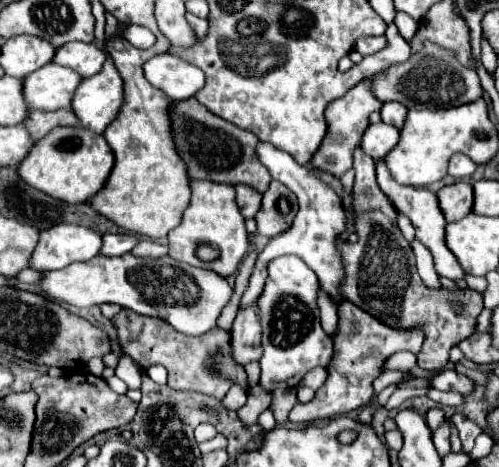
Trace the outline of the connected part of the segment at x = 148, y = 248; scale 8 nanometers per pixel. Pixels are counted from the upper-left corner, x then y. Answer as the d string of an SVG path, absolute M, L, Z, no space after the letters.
M140 240L134 246L132 254L138 256L138 258L162 258L162 256L168 254L168 246L158 244L158 242L152 242L152 240Z

